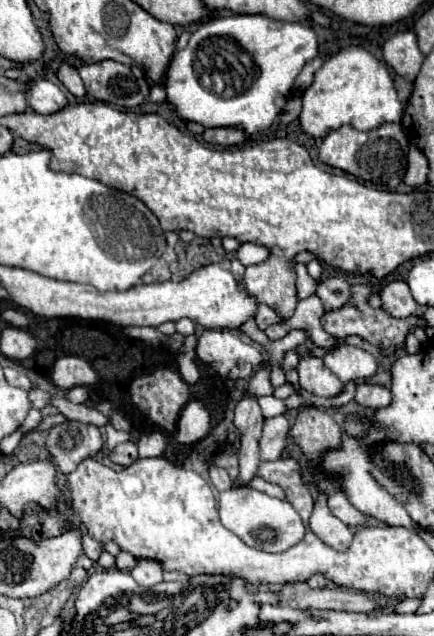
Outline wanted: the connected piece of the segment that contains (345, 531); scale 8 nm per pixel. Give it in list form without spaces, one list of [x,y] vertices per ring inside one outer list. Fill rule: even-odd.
[[[316,488],[316,502],[314,502],[314,512],[308,520],[308,528],[330,548],[346,550],[350,546],[354,534],[342,520],[338,520],[330,512],[326,500],[328,500],[328,496]]]

